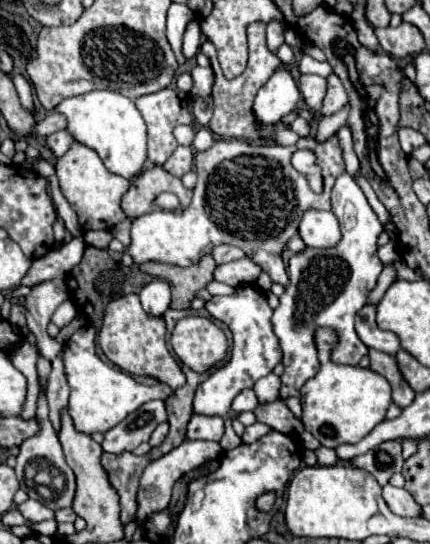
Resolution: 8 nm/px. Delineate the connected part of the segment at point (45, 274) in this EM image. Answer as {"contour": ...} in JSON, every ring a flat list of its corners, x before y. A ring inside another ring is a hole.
{"contour":[[72,236,72,240,66,242,60,250,52,250,44,258,34,260,22,284,32,286,32,284,46,282,52,278,64,278,80,262,80,258,84,256,84,248,86,248,84,238]]}

